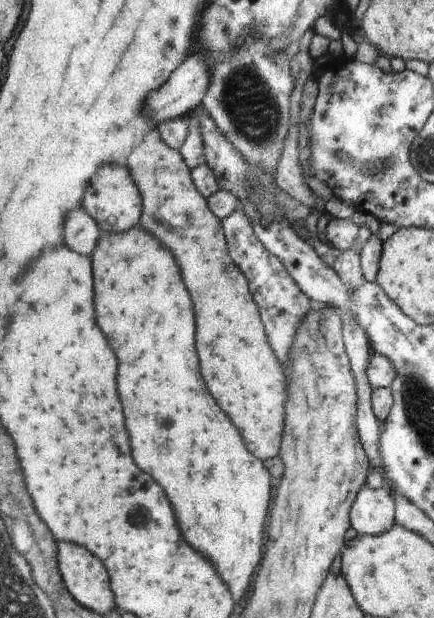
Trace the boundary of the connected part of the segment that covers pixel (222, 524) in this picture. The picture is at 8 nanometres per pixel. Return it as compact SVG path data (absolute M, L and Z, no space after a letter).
M142 224L128 232L103 233L98 246L92 256L98 320L122 360L120 392L130 420L134 456L142 464L142 470L150 472L170 492L186 540L214 560L214 568L222 572L222 580L234 588L234 600L242 600L262 556L262 534L272 486L270 474L258 458L248 456L240 434L218 408L198 372L196 310L175 254Z

